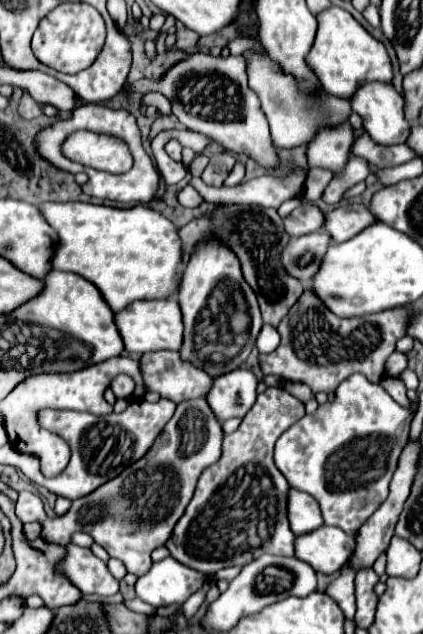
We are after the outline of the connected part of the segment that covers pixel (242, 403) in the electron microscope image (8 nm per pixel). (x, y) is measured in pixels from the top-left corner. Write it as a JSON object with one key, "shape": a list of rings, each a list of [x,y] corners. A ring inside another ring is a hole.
{"shape":[[[235,369],[213,381],[207,401],[223,423],[231,417],[245,417],[257,397],[259,379],[249,369]]]}

